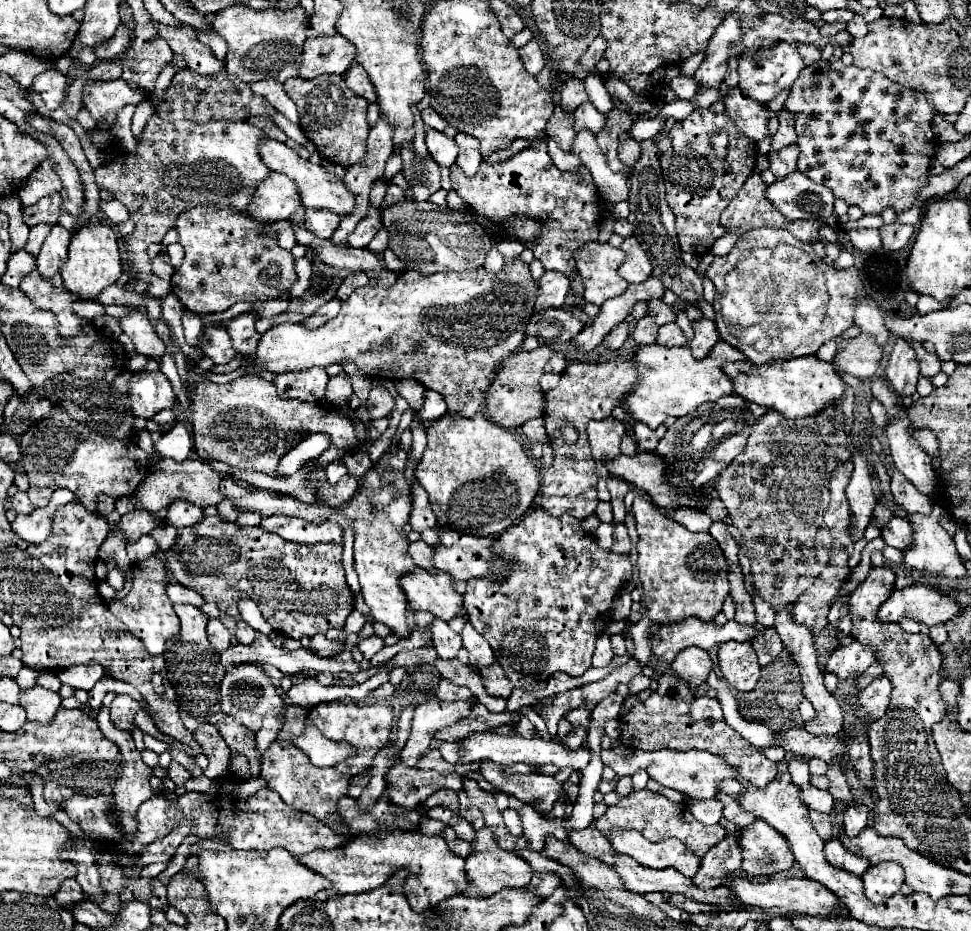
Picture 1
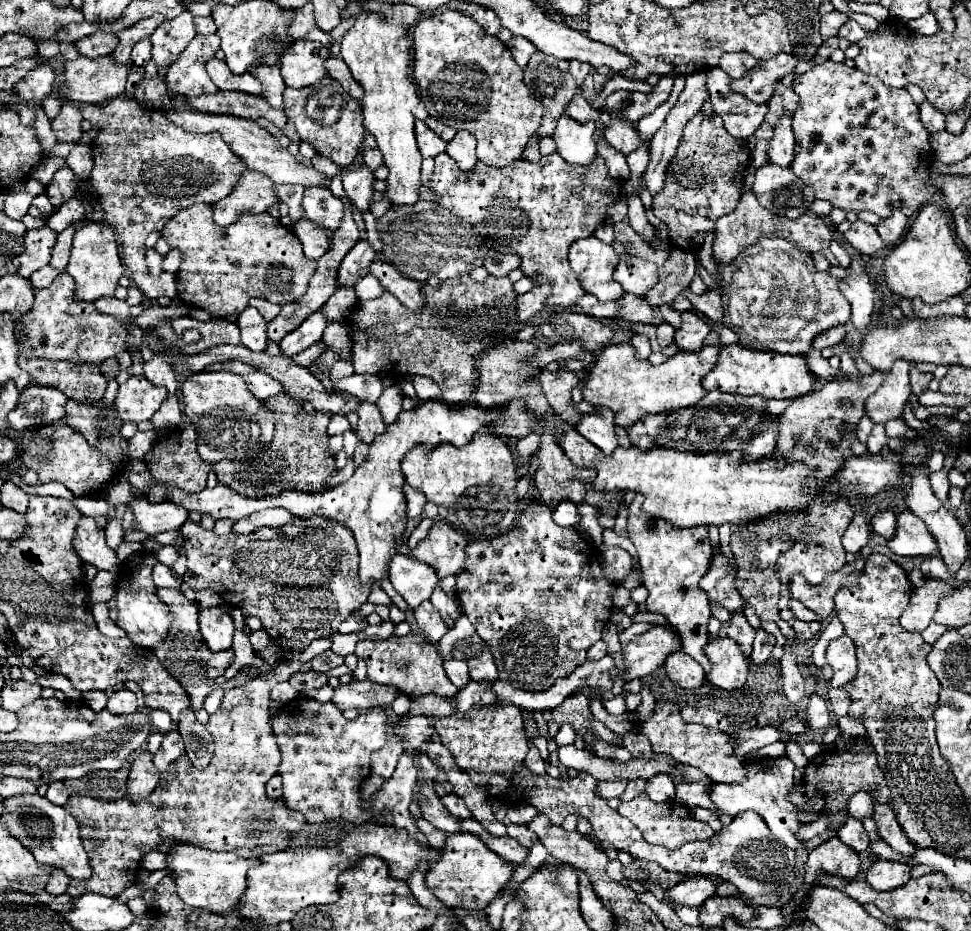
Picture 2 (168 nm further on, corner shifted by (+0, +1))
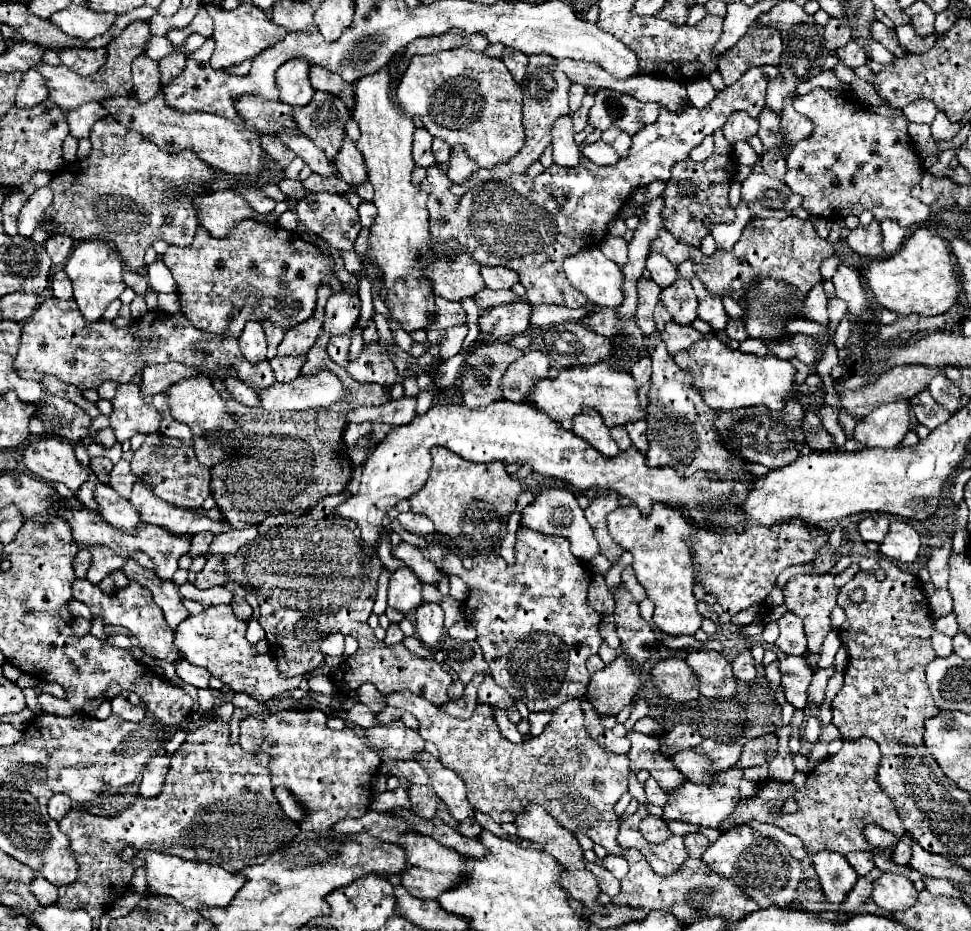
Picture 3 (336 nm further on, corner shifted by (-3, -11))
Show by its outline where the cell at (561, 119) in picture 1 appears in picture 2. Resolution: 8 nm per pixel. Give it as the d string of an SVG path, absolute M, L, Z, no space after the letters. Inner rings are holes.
M534 52L528 66L524 68L524 82L544 106L542 124L536 136L552 136L558 116L564 112L570 98L578 92L576 82L568 72L568 62Z

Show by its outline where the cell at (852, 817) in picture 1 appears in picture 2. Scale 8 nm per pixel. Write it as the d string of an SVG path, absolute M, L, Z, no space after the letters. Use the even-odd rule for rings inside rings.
M848 818L848 822L838 830L838 838L856 852L864 852L870 846L868 832L864 830L862 822L858 822L854 818Z

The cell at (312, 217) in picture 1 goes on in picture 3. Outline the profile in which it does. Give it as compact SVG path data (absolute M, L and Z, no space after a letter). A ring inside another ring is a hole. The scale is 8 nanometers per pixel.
M317 192L317 194L307 194L305 198L301 198L295 206L295 212L299 216L299 222L313 234L321 236L329 246L345 252L345 250L353 250L355 238L359 236L361 230L361 222L359 222L359 214L357 210L349 204L347 198L339 196L339 194L327 194L327 192Z

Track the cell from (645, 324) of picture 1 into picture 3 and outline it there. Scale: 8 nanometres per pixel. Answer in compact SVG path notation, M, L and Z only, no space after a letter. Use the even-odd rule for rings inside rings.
M649 356L639 358L639 360L635 362L635 366L633 366L631 374L633 374L633 378L635 378L637 386L643 386L643 384L651 378L651 358L649 358Z

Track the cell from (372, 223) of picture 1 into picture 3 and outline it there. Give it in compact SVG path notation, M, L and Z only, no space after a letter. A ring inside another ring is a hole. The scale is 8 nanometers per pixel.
M345 138L341 146L341 154L337 156L337 166L339 166L339 176L351 186L359 186L367 182L367 168L365 168L363 154L349 138Z

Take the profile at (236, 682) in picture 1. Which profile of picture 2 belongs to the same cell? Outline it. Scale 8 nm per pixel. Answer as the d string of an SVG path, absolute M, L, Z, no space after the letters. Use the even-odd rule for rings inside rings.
M214 688L212 694L208 694L206 700L204 700L204 710L208 714L214 714L214 710L218 710L218 706L222 702L222 696L224 696L224 690L222 688Z

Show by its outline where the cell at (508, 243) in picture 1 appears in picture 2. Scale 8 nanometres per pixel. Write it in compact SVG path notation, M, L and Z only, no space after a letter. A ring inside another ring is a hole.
M490 250L484 258L484 264L482 264L488 274L492 276L508 276L514 268L520 266L520 258L518 254L500 254L498 250Z

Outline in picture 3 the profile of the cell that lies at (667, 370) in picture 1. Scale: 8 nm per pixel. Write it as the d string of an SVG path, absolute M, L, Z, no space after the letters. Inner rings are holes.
M597 362L591 366L573 366L567 370L561 370L557 378L545 378L537 384L537 390L527 396L527 400L535 402L539 410L545 410L553 420L563 422L563 420L573 420L575 416L583 414L585 408L595 408L605 424L609 428L613 426L625 426L629 422L645 420L647 410L639 408L639 398L637 398L637 386L635 380L629 372L617 370L609 366L607 362Z

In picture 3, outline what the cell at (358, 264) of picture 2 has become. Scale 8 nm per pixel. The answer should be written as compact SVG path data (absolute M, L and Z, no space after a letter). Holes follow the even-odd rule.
M343 286L341 290L333 292L325 306L325 322L323 328L329 330L331 336L349 332L359 316L359 294L353 292L349 286Z

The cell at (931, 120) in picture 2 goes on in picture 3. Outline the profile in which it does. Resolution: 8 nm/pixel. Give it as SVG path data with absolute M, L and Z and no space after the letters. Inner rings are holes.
M917 100L917 102L911 102L903 108L903 114L911 120L911 122L925 122L925 124L931 124L935 114L937 114L937 106L931 102L931 100Z

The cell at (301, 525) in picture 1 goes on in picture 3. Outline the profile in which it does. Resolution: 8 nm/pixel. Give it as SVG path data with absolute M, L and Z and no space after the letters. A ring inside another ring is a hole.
M259 524L243 530L229 530L225 534L217 534L209 548L209 554L235 554L243 544L255 540L257 536L259 536Z

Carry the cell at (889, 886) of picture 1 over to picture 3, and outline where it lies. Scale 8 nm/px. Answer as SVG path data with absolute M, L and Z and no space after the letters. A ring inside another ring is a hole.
M881 874L873 882L873 902L885 910L885 912L897 912L907 910L917 900L917 890L913 888L913 882L897 876L897 874Z

